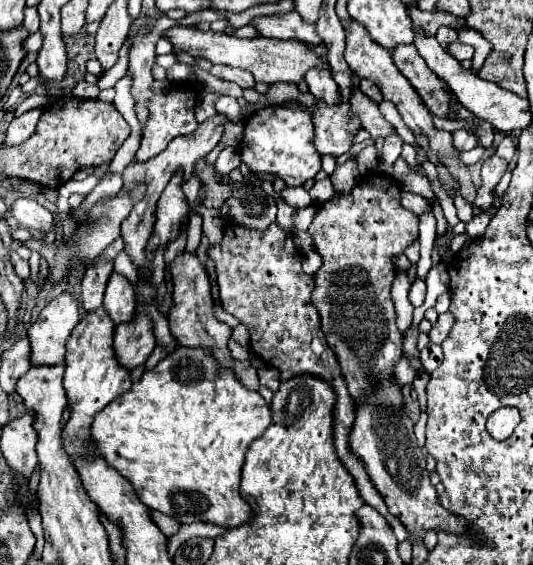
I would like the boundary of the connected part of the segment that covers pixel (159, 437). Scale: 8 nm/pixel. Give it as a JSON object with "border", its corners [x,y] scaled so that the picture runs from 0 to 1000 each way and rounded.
{"border":[[[330,616],[319,630],[311,630],[304,641],[296,641],[285,655],[274,655],[266,662],[266,669],[259,676],[248,680],[248,687],[221,701],[214,712],[206,712],[195,726],[188,726],[184,736],[176,736],[176,747],[173,747],[173,775],[180,782],[180,789],[188,793],[188,804],[195,807],[195,814],[225,839],[233,842],[255,878],[263,881],[266,892],[274,892],[278,899],[285,903],[296,903],[296,906],[308,906],[323,917],[330,917],[338,927],[360,927],[360,924],[398,924],[398,927],[409,927],[409,931],[424,931],[424,935],[443,935],[450,927],[458,927],[462,920],[473,917],[473,903],[469,896],[454,885],[450,871],[447,871],[447,853],[450,853],[450,828],[458,821],[458,807],[465,800],[465,789],[488,775],[499,758],[507,754],[510,747],[510,726],[507,719],[495,712],[495,704],[484,697],[484,694],[473,694],[473,690],[462,690],[439,665],[432,655],[420,655],[405,644],[405,637],[390,627],[390,619],[379,619],[379,616]]]}

